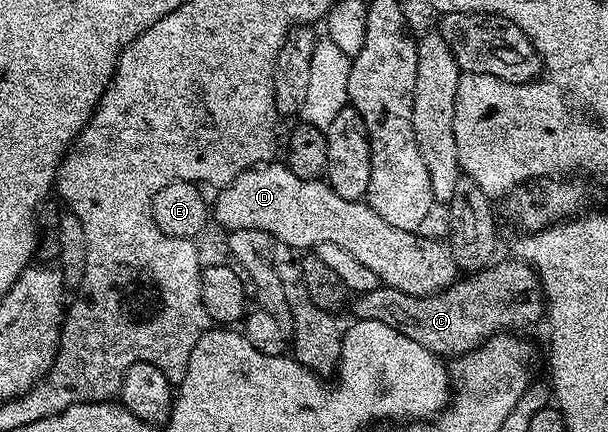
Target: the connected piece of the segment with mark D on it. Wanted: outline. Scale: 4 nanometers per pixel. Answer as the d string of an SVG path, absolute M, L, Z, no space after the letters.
M264 163L254 169L246 169L237 179L226 182L219 193L219 198L213 201L213 221L223 228L223 231L232 229L256 229L265 231L280 245L289 245L296 251L314 250L321 243L337 243L337 247L349 251L353 259L365 263L373 275L389 289L405 291L405 295L414 297L431 297L448 289L460 276L461 270L455 266L451 258L451 250L442 240L434 241L431 237L419 237L418 232L401 231L401 227L393 227L373 211L366 200L350 201L341 199L337 191L333 191L326 180L306 181L297 179L293 171L289 171L286 164Z

